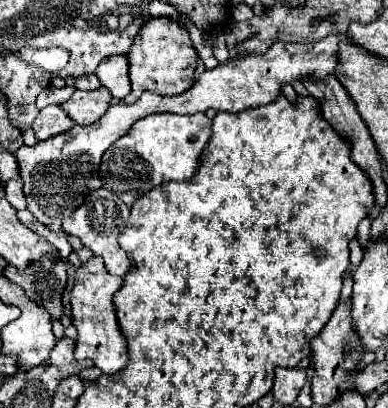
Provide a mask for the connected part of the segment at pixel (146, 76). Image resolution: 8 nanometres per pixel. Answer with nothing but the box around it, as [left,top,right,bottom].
[123,17,197,103]

